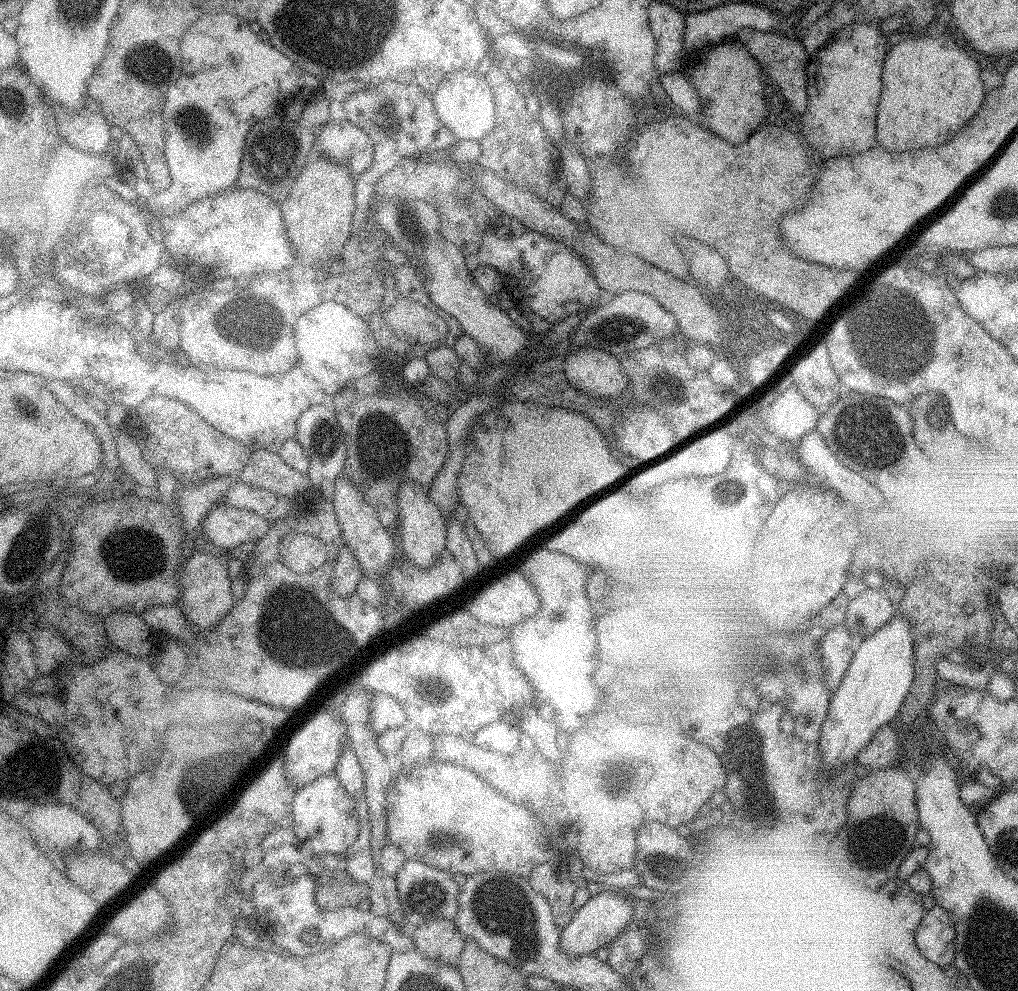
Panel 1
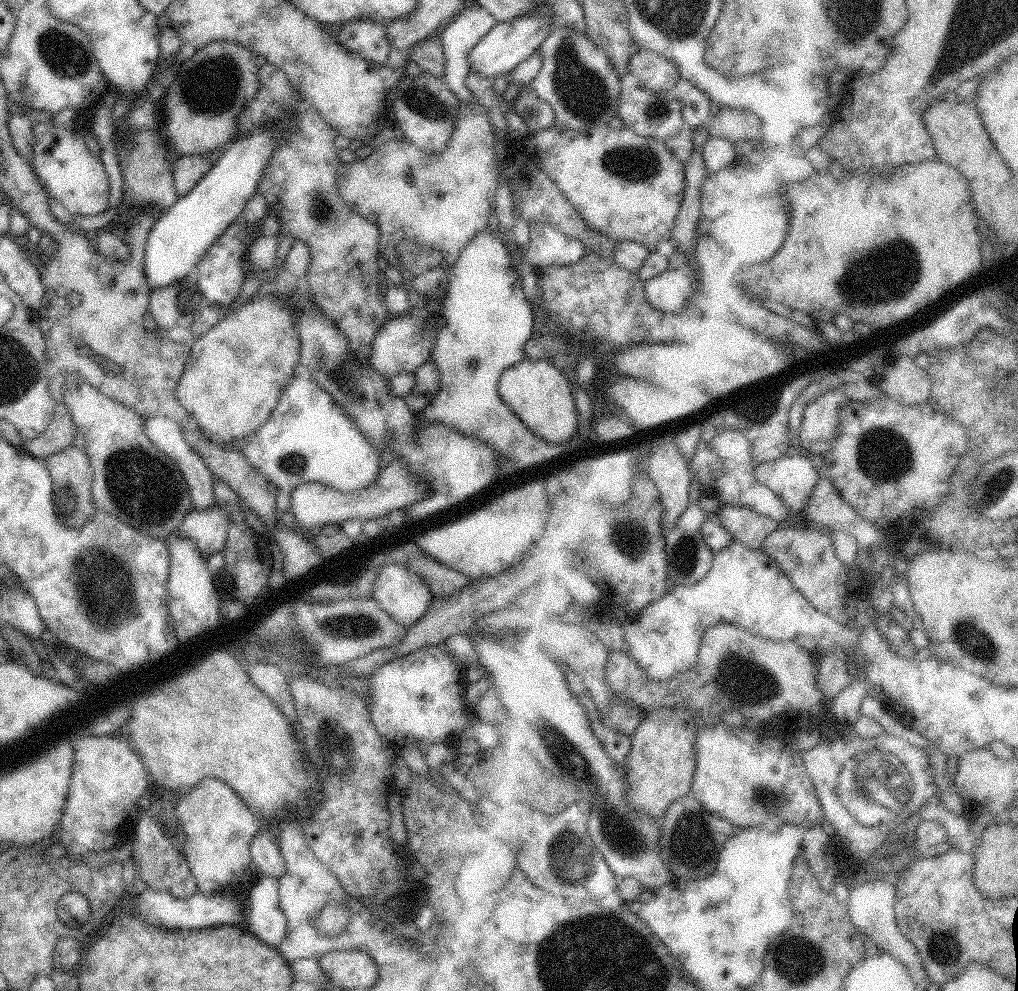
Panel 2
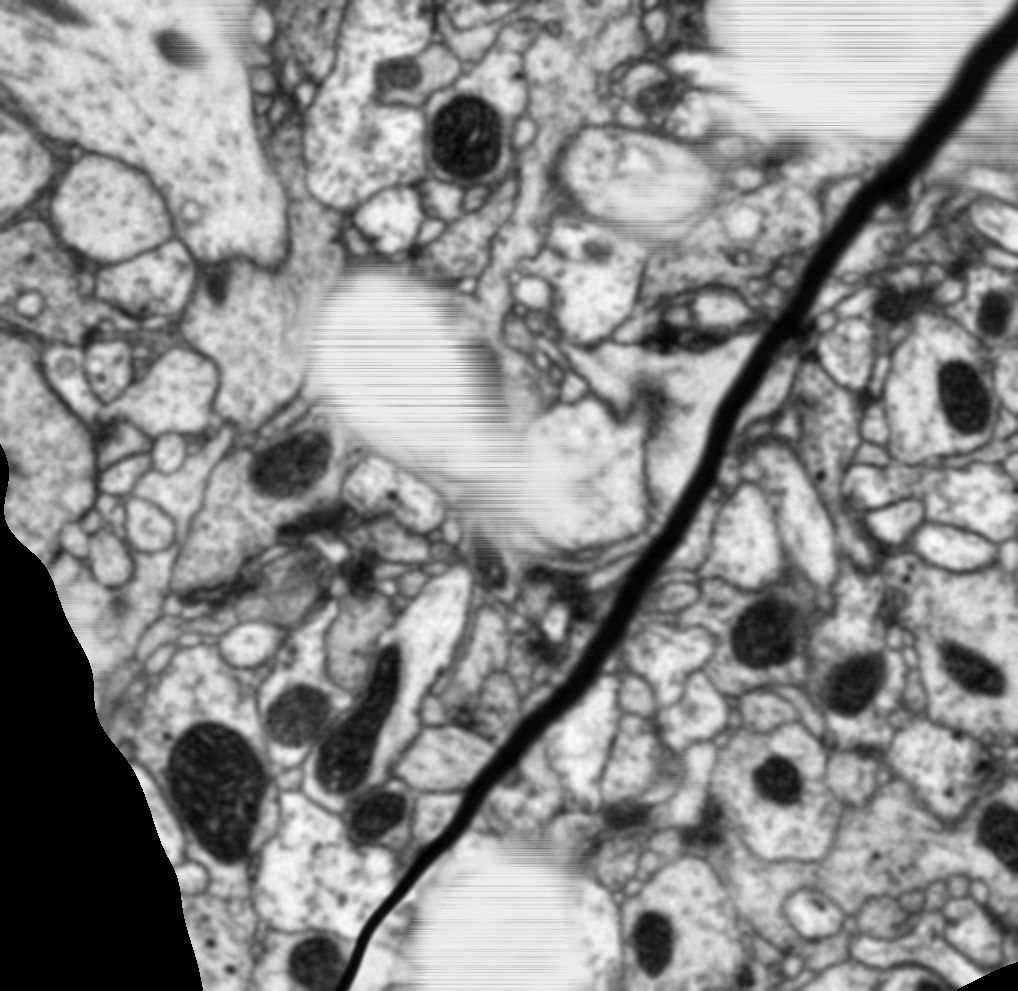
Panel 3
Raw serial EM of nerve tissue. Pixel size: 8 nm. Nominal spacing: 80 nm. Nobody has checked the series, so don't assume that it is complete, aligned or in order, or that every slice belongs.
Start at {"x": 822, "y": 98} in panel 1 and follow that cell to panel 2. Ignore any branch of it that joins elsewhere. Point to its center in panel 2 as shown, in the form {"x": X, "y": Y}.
{"x": 104, "y": 802}

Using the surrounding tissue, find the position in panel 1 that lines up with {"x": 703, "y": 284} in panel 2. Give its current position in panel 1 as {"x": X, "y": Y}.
{"x": 350, "y": 726}

